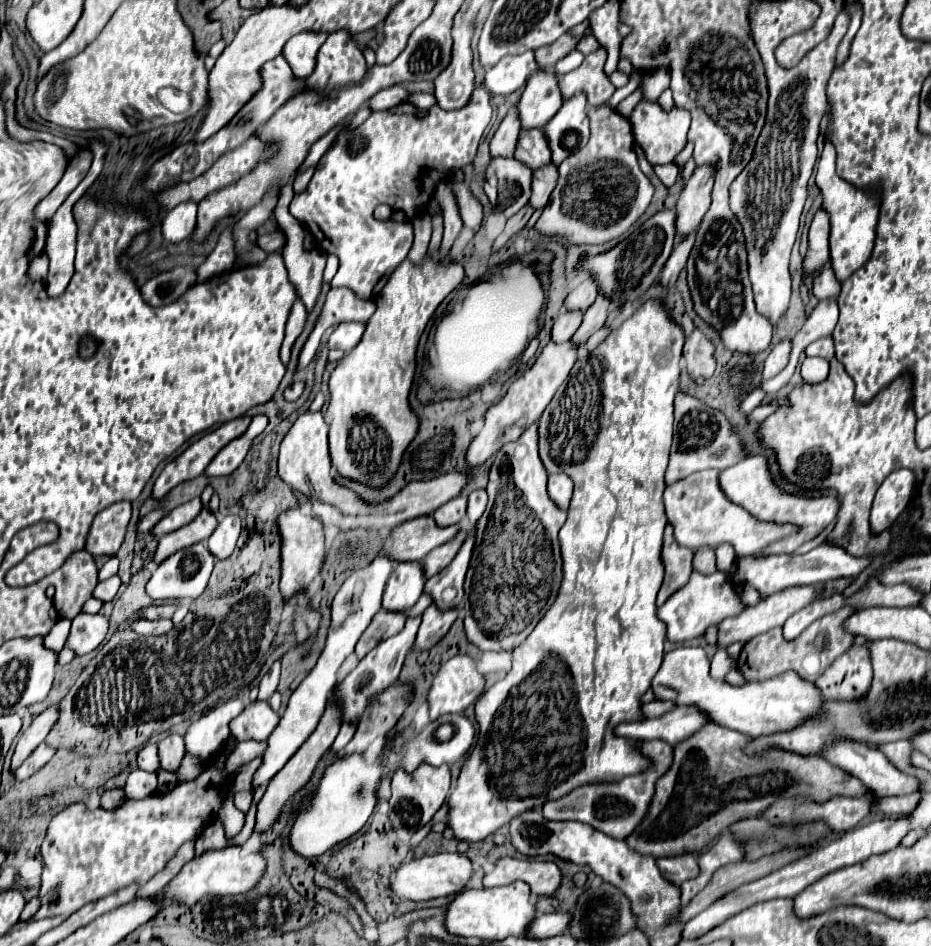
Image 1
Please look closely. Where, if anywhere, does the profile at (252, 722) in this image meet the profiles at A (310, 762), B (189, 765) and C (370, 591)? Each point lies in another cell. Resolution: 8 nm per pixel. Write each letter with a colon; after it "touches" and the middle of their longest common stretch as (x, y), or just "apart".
A: apart
B: apart
C: touches (272, 728)

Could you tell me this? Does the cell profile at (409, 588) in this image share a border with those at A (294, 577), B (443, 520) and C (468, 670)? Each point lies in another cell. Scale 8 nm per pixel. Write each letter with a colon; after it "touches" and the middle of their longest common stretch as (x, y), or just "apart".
A: apart
B: apart
C: apart

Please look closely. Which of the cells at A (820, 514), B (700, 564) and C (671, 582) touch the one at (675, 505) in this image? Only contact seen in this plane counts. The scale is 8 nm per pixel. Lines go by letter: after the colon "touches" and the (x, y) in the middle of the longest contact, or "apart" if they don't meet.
A: touches (757, 517)
B: touches (704, 547)
C: touches (675, 537)

